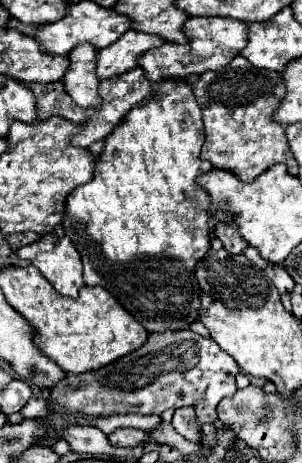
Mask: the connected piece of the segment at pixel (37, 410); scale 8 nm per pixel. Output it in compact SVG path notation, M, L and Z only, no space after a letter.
M30 398L28 402L26 402L26 406L22 406L22 410L20 410L20 414L24 416L24 418L38 418L38 416L46 416L50 412L50 408L48 408L48 402L44 400L44 398Z

